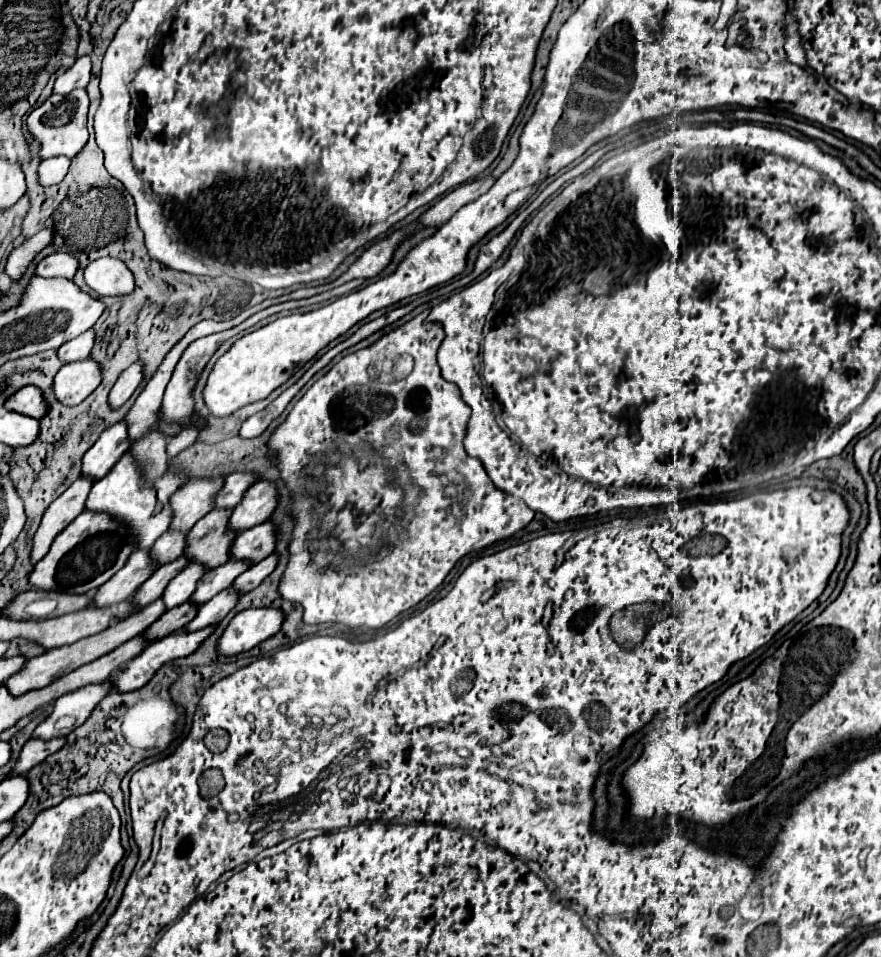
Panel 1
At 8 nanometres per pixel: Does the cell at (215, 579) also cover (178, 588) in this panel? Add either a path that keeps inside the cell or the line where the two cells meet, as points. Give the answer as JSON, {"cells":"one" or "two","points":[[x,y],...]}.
{"cells":"two","points":[[188,601],[193,596],[193,593],[196,591],[196,586],[197,583],[200,581],[200,578],[207,571]]}

